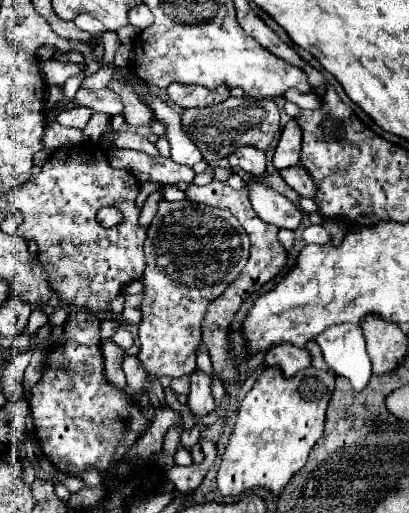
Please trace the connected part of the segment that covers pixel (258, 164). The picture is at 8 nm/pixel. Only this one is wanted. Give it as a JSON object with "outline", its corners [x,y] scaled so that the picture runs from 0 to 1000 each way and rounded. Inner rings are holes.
{"outline":[[[597,283],[597,287],[577,290],[577,302],[587,306],[587,329],[597,329],[606,341],[616,341],[631,353],[645,353],[645,345],[650,345],[650,306],[645,306],[645,298]]]}

